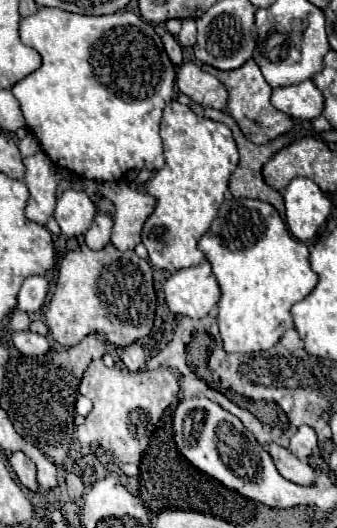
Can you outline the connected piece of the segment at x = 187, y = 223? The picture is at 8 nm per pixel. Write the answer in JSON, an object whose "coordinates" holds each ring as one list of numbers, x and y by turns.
{"coordinates":[[177,100,163,110,161,140,167,162,145,184,147,192,157,198,157,208,151,218,147,218,141,236,153,266,177,272,205,260,197,242,209,232,211,222,217,218,219,206,225,200,229,176,239,164,239,152,225,124,197,116,189,106]]}

